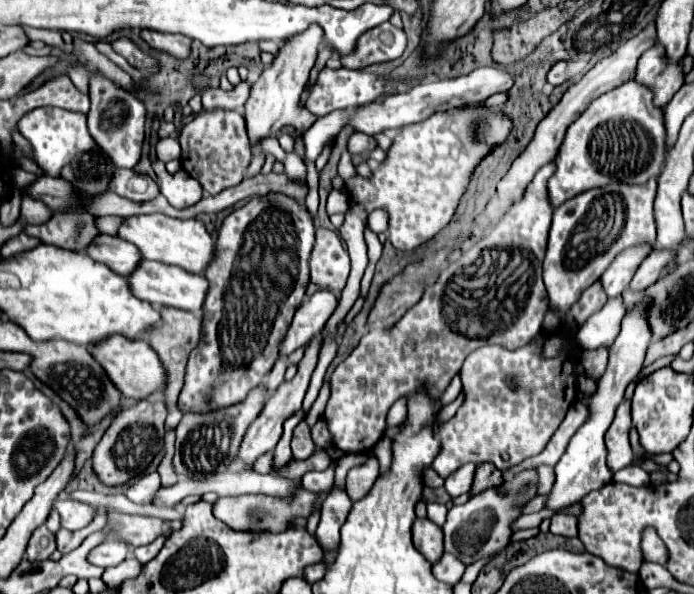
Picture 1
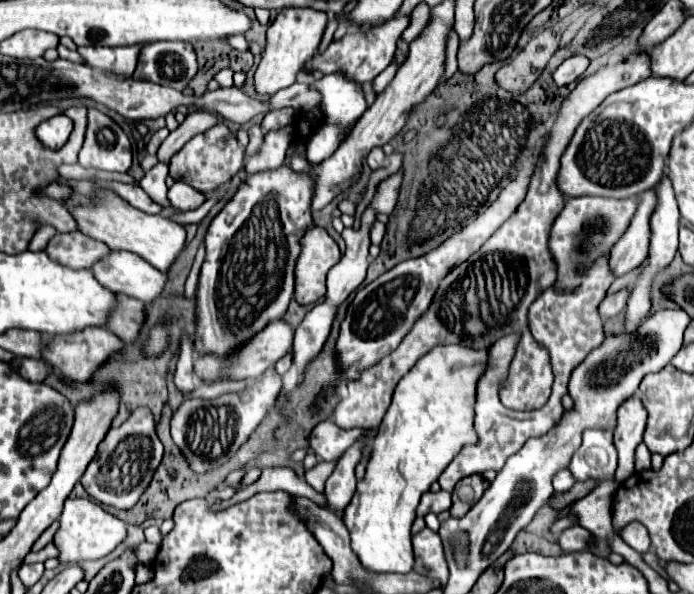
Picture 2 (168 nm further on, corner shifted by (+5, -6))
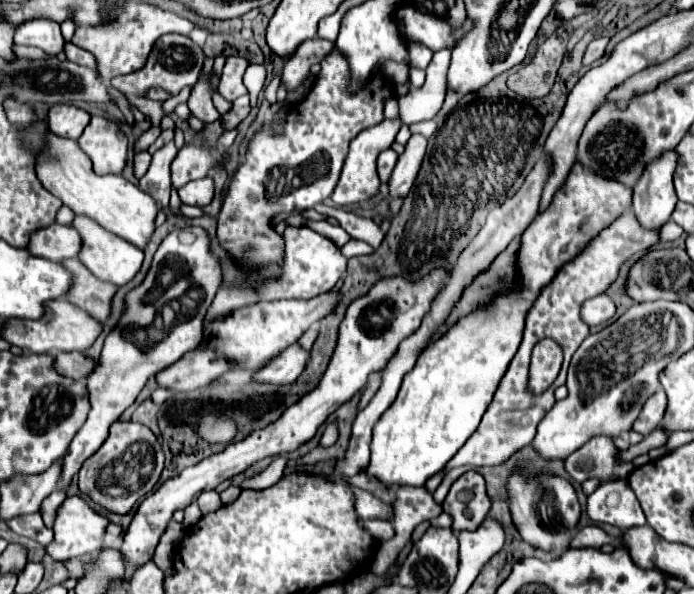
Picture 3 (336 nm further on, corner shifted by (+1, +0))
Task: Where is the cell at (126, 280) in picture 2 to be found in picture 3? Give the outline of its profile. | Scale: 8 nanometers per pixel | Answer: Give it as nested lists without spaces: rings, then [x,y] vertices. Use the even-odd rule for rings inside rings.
[[[74,216],[72,220],[72,228],[78,230],[80,238],[82,238],[82,248],[80,248],[80,254],[78,254],[78,260],[100,280],[106,280],[106,282],[112,282],[116,286],[124,286],[128,284],[136,272],[140,270],[142,266],[142,260],[144,260],[144,254],[142,250],[138,250],[134,244],[118,238],[116,234],[110,234],[108,230],[104,230],[102,226],[98,226],[98,222],[94,222],[92,218],[88,216]]]

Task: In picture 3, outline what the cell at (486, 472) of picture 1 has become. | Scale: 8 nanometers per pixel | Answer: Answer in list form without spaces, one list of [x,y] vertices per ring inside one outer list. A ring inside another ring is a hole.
[[[474,470],[464,472],[450,486],[442,508],[452,516],[452,530],[474,530],[480,526],[490,508],[484,478]]]

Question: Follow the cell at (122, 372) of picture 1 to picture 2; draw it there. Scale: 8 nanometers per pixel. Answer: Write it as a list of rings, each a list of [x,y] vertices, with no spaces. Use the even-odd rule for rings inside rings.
[[[88,328],[86,332],[74,332],[74,336],[54,336],[50,348],[46,348],[46,360],[60,370],[64,376],[88,384],[94,378],[94,372],[108,362],[112,354],[124,352],[124,342],[106,328]]]

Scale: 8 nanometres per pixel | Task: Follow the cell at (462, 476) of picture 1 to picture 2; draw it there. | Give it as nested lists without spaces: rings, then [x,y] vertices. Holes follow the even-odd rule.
[[[444,490],[436,493],[426,492],[421,497],[416,514],[417,517],[424,517],[430,512],[440,514],[444,510],[450,510],[450,506],[452,506],[452,494],[450,492],[444,492]]]

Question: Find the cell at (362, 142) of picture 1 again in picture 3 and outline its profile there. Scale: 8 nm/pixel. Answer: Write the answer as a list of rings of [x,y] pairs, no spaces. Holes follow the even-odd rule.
[[[386,148],[386,150],[380,152],[380,156],[378,156],[378,176],[380,176],[382,182],[390,180],[390,174],[392,174],[396,162],[398,162],[398,154],[392,148]]]

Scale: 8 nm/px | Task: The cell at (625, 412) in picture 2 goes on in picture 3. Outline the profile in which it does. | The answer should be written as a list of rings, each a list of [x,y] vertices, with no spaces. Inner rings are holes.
[[[658,390],[654,396],[650,396],[646,400],[646,406],[642,408],[642,414],[638,416],[638,420],[634,422],[634,430],[640,434],[650,434],[652,430],[656,430],[662,422],[662,416],[666,412],[666,394],[664,390]]]

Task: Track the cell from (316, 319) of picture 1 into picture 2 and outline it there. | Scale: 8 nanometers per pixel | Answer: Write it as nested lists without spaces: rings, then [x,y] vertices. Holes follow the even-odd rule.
[[[278,320],[278,322],[270,322],[264,332],[260,332],[258,336],[254,336],[254,340],[250,340],[250,344],[246,344],[246,348],[242,352],[234,352],[230,358],[218,358],[218,356],[198,356],[194,358],[194,372],[200,380],[212,384],[216,380],[244,380],[244,378],[258,378],[262,376],[268,368],[272,368],[280,358],[284,358],[288,352],[292,352],[292,342],[294,342],[294,326]]]

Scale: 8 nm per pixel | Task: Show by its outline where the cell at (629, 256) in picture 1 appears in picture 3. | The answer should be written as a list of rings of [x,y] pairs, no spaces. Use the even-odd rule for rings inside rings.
[[[676,150],[662,152],[646,166],[642,178],[634,186],[632,210],[642,226],[660,228],[670,220],[670,214],[674,212],[674,206],[678,202],[672,184],[676,162]]]

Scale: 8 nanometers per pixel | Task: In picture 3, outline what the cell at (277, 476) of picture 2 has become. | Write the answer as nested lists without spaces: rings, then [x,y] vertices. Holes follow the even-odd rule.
[[[359,519],[360,525],[369,530],[370,534],[379,540],[389,540],[394,536],[394,529],[392,523],[389,521],[374,519],[374,520],[363,520]]]

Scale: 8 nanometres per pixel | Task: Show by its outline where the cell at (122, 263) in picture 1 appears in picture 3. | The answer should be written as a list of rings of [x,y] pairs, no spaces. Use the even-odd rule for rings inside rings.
[[[54,224],[42,230],[34,230],[26,244],[26,250],[38,258],[46,258],[52,262],[60,262],[66,258],[74,258],[80,250],[78,232],[70,226]]]

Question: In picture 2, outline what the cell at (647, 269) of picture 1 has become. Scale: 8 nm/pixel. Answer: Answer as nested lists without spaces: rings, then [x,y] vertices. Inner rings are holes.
[[[622,288],[620,292],[616,292],[614,296],[606,296],[600,304],[600,314],[604,318],[612,318],[612,316],[618,316],[624,308],[626,308],[626,302],[630,298],[630,288]]]

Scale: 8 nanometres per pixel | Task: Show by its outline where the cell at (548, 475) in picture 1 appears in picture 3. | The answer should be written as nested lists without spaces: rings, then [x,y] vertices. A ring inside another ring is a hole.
[[[608,436],[592,438],[566,458],[566,470],[578,482],[584,482],[588,478],[598,478],[602,482],[628,478],[634,466],[632,462],[620,460],[618,452],[620,450]]]

